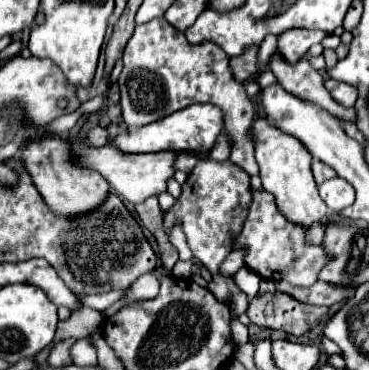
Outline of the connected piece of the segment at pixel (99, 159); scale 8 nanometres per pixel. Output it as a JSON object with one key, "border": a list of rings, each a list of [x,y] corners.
{"border":[[[80,120],[76,122],[76,126],[68,132],[66,140],[70,142],[70,154],[72,160],[88,170],[94,170],[98,174],[102,174],[108,184],[116,190],[116,194],[120,194],[124,200],[132,202],[132,204],[140,204],[150,196],[158,196],[160,192],[166,192],[166,180],[170,176],[174,176],[174,158],[176,154],[172,152],[156,152],[156,154],[128,154],[118,150],[116,146],[104,146],[104,148],[92,148],[82,144],[80,140]]]}

